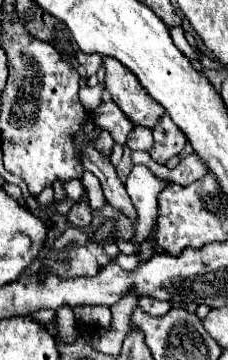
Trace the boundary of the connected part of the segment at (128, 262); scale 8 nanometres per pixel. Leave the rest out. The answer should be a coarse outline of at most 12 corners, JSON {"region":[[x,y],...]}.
{"region":[[120,254],[114,258],[116,264],[124,270],[138,268],[140,258]]}

